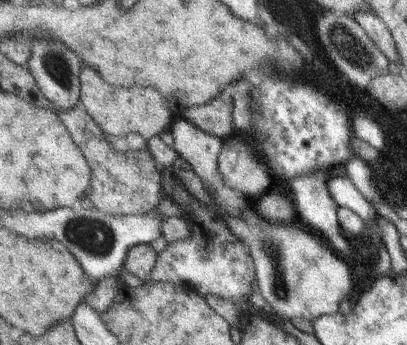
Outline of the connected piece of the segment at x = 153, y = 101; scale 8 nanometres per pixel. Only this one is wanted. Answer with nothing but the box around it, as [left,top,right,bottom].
[81,68,172,139]

